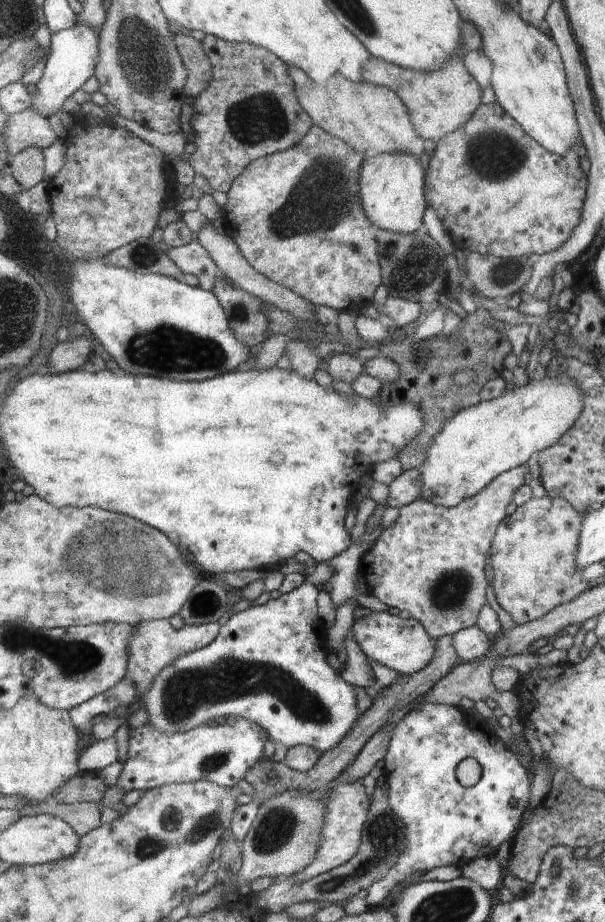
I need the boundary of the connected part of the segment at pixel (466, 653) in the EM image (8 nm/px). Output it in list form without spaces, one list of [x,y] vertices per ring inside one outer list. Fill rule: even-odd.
[[[478,625],[463,628],[452,635],[453,646],[461,662],[472,662],[484,658],[490,646],[487,633]]]

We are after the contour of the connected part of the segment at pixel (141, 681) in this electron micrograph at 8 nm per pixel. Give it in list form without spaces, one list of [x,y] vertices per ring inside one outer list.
[[[170,619],[147,620],[136,625],[136,636],[132,636],[132,654],[128,676],[138,688],[137,699],[146,696],[146,692],[154,686],[156,678],[174,664],[180,656],[188,654],[200,648],[210,646],[223,630],[219,622],[206,623],[203,625],[186,625],[184,628],[174,628]]]

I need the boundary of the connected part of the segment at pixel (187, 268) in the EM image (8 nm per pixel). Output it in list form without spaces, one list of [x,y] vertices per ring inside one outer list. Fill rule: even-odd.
[[[200,239],[192,241],[180,248],[170,248],[170,258],[180,266],[181,272],[194,274],[200,280],[200,287],[214,292],[216,282],[220,274],[220,267],[216,264],[212,253],[200,242]]]

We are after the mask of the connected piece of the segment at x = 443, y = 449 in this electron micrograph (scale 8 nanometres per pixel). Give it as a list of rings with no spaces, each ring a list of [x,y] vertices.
[[[564,372],[556,374],[554,378],[546,374],[543,380],[528,378],[525,385],[506,388],[497,398],[480,401],[460,410],[452,420],[442,426],[442,430],[434,436],[432,444],[426,449],[426,458],[420,468],[420,498],[431,501],[432,504],[452,508],[463,500],[478,495],[503,472],[527,464],[534,453],[558,443],[575,426],[584,407],[585,397],[579,381]]]

